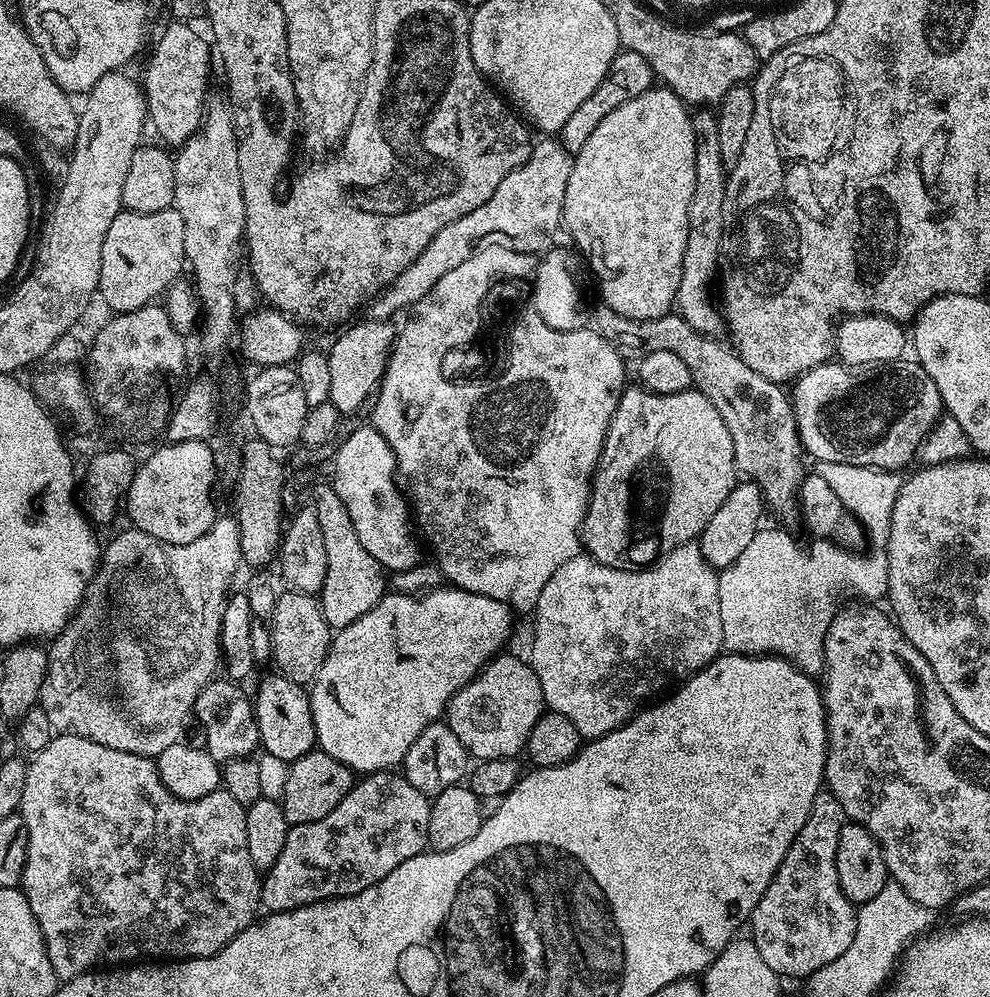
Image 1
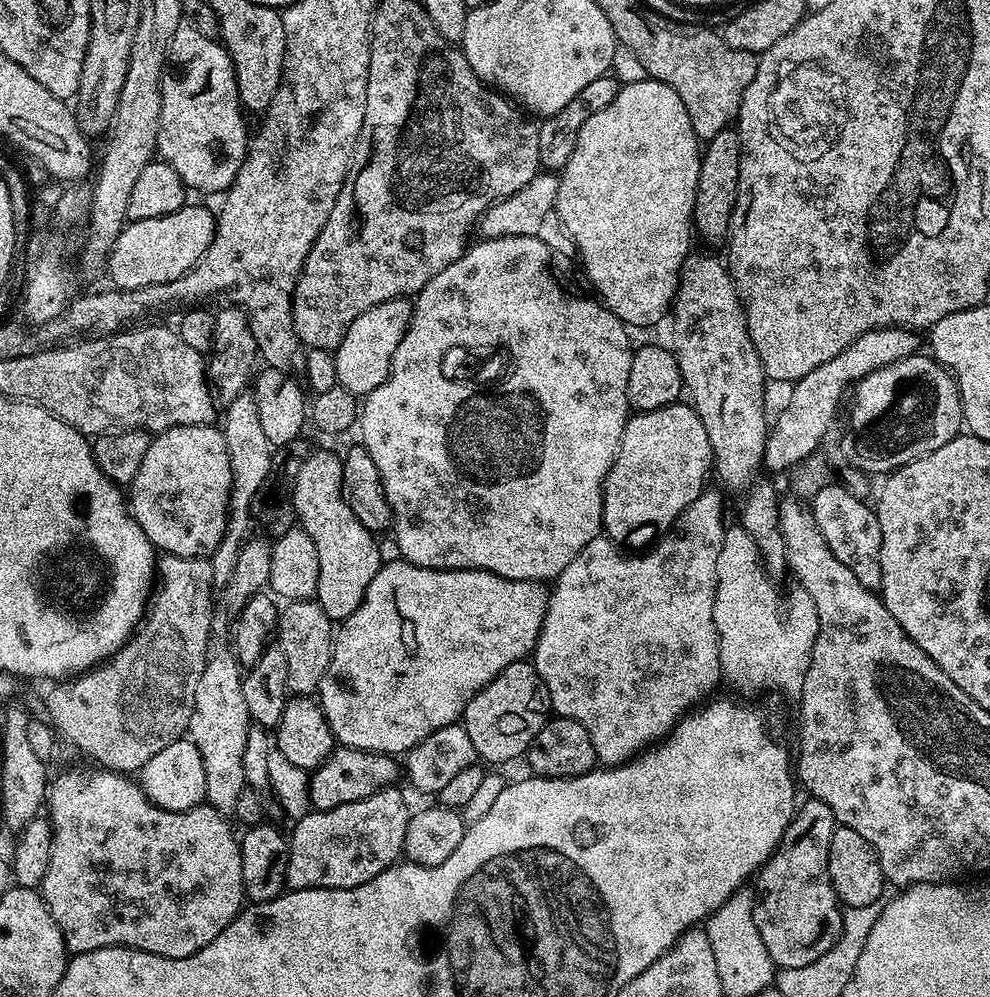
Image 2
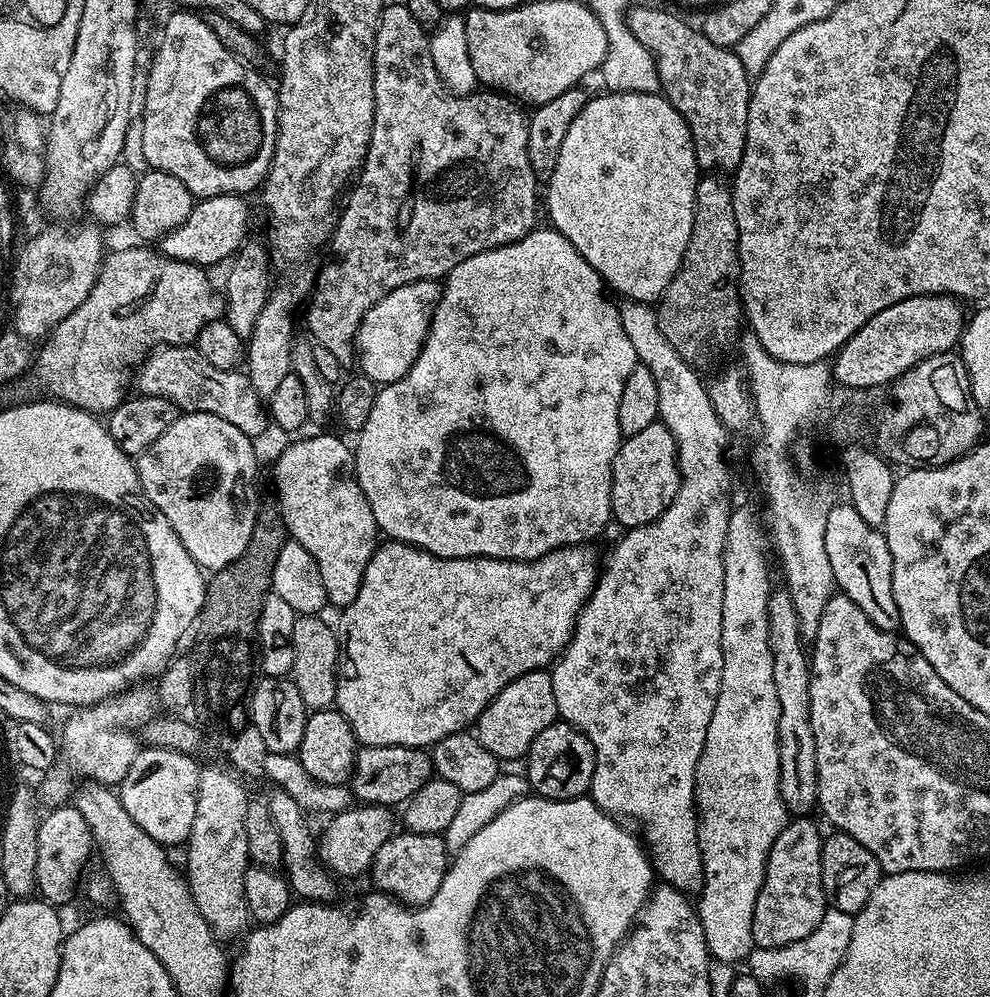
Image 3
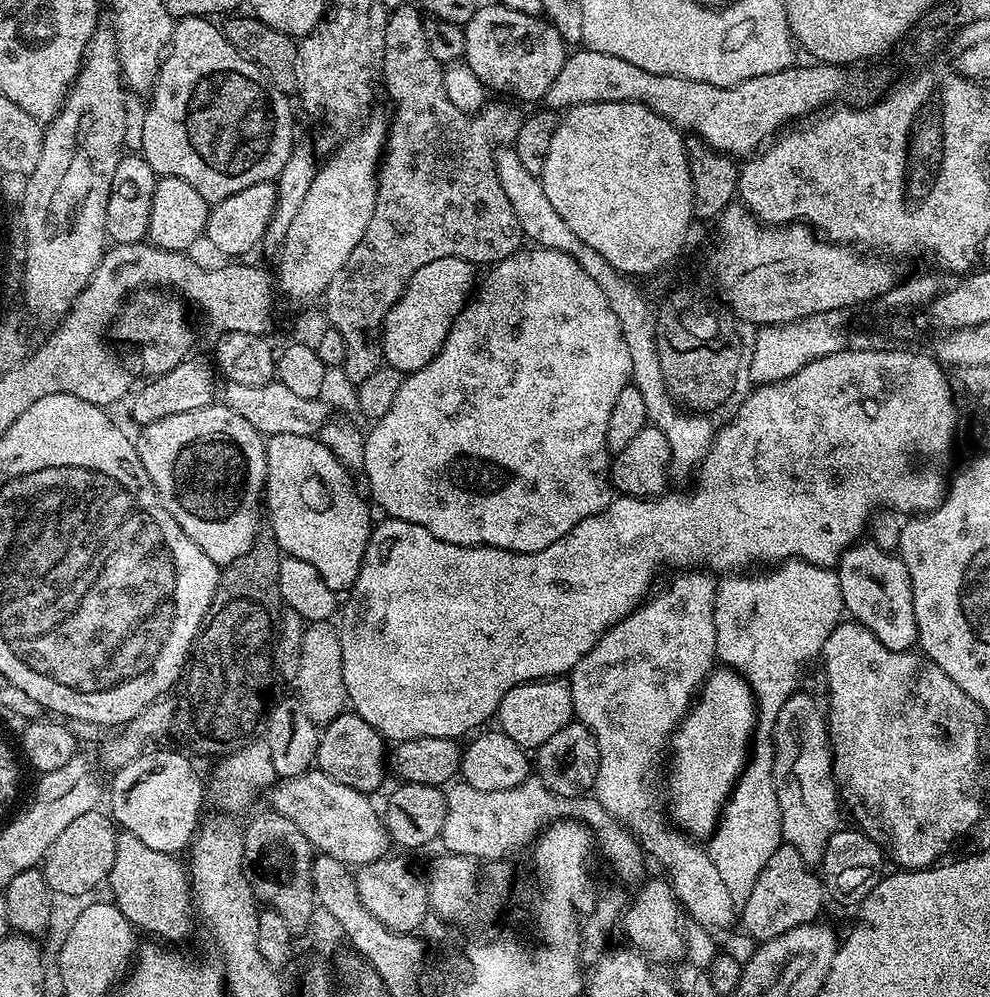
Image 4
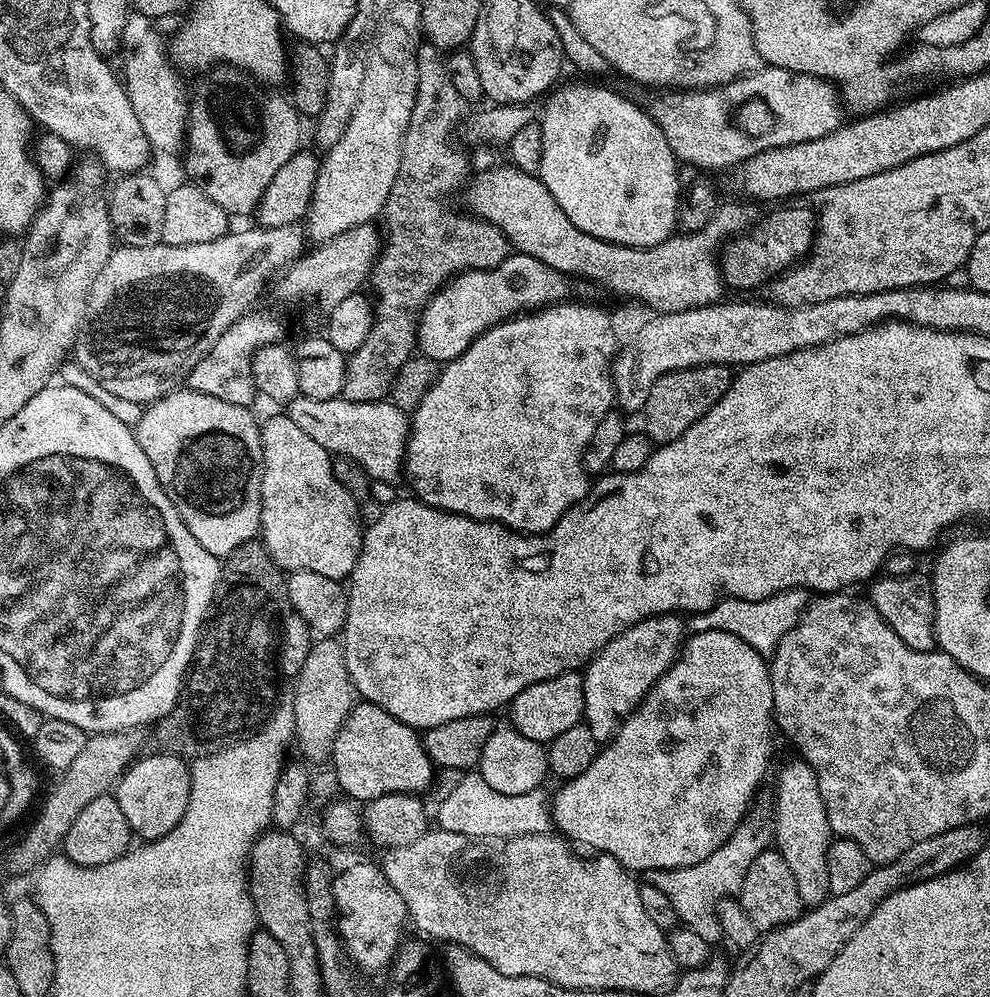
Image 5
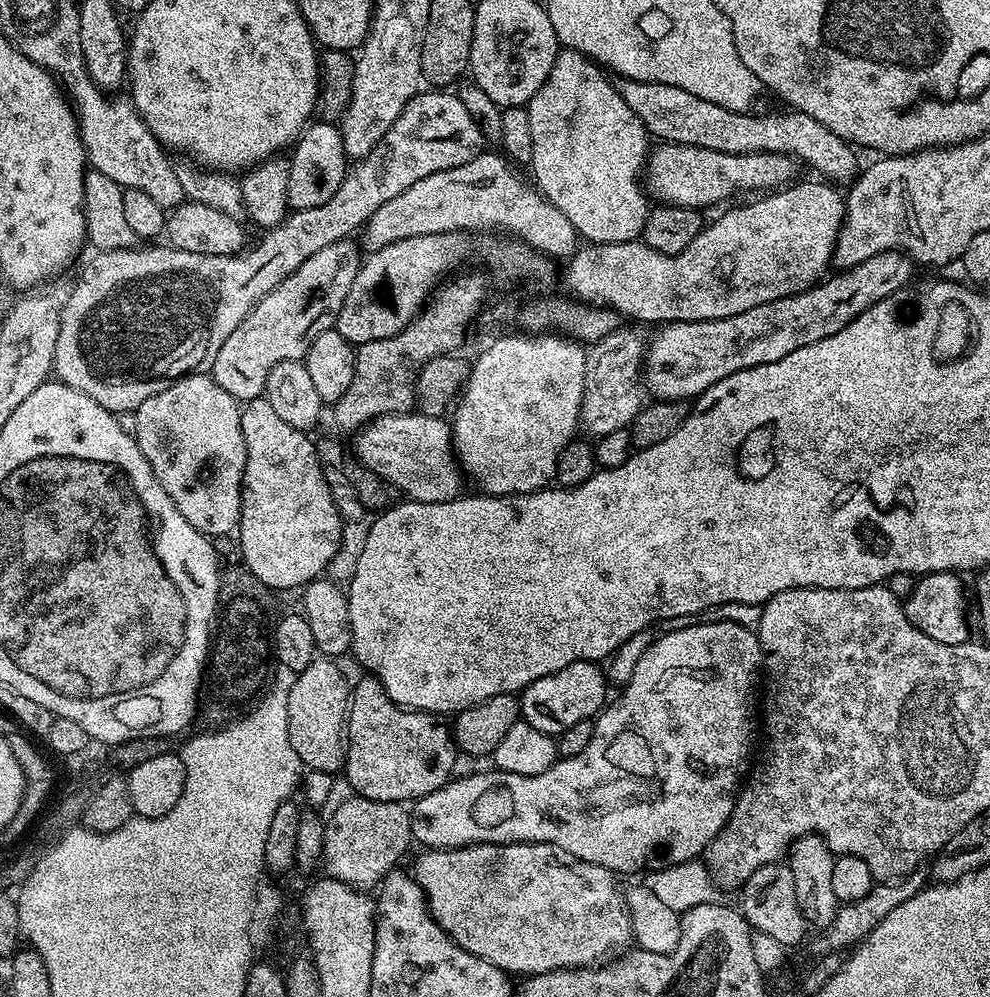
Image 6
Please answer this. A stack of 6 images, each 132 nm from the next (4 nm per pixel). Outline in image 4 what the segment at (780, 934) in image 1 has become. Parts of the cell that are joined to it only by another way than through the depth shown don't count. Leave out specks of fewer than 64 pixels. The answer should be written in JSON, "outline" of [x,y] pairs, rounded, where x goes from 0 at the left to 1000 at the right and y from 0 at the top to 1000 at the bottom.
{"outline":[[[790,845],[786,853],[782,853],[778,865],[770,869],[770,877],[766,877],[762,893],[758,893],[749,904],[751,934],[771,945],[786,941],[786,937],[794,937],[794,933],[802,933],[802,929],[821,926],[834,904],[834,892],[829,880],[820,875],[823,874],[812,864],[810,857],[806,857],[802,849]]]}

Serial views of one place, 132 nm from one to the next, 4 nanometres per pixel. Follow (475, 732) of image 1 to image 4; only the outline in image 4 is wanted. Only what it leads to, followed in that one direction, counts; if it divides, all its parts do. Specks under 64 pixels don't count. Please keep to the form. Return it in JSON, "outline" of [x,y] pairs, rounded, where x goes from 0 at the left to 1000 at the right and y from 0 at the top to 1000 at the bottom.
{"outline":[[[566,680],[536,682],[534,686],[519,688],[519,692],[515,692],[507,700],[500,721],[505,722],[504,733],[519,740],[519,744],[523,744],[523,748],[527,748],[531,752],[546,750],[552,744],[552,740],[564,736],[564,732],[568,732],[568,728],[579,725],[578,691]]]}

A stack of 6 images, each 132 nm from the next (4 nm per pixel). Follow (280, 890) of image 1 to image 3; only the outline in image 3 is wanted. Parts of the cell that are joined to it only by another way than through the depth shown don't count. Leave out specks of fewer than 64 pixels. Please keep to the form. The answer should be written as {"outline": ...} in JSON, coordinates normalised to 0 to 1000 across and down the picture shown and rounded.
{"outline":[[[383,806],[359,808],[340,814],[331,823],[327,836],[321,839],[321,858],[328,871],[336,880],[364,879],[375,872],[382,853],[386,853],[386,845],[397,839],[396,818],[391,809]]]}

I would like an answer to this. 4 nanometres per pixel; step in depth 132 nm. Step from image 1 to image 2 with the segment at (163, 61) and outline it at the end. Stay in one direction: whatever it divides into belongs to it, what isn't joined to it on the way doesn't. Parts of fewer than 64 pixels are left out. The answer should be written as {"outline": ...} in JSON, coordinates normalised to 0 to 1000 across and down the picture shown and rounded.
{"outline":[[[183,23],[172,42],[170,66],[164,78],[164,118],[158,143],[161,159],[171,164],[180,179],[184,179],[187,190],[229,194],[240,171],[246,165],[253,147],[253,132],[251,136],[251,124],[246,116],[248,112],[240,94],[238,71],[229,48],[225,43],[208,38],[208,34],[200,34],[193,24]]]}

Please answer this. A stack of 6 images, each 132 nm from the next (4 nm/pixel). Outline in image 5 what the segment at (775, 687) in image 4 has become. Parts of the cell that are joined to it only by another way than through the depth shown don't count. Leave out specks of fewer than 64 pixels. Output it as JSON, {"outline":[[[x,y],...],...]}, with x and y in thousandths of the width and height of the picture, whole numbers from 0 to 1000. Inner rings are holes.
{"outline":[[[799,590],[773,602],[746,602],[737,598],[734,602],[726,602],[720,610],[702,615],[698,619],[697,630],[699,634],[713,632],[736,634],[749,640],[749,644],[762,648],[762,652],[770,656],[779,656],[783,654],[788,641],[808,623],[808,617],[815,610],[817,601],[817,595],[810,590]],[[756,820],[744,828],[741,837],[737,837],[733,845],[729,845],[729,849],[725,849],[725,853],[717,857],[717,861],[692,871],[666,871],[660,875],[653,875],[649,876],[648,883],[652,887],[664,890],[673,899],[675,909],[682,913],[684,922],[690,930],[701,933],[701,937],[709,937],[709,941],[713,941],[716,945],[723,945],[728,942],[727,926],[723,920],[723,912],[727,910],[727,904],[742,900],[746,896],[749,885],[754,885],[754,873],[758,873],[762,861],[766,861],[766,857],[773,854],[773,851],[772,839],[768,836],[767,828],[760,823],[760,820]]]}

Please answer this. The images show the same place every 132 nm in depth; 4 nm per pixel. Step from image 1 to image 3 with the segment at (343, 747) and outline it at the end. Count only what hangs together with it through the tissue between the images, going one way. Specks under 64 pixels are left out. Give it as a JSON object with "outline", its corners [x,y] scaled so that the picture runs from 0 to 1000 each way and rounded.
{"outline":[[[392,542],[392,543],[391,543],[391,544],[388,544],[388,545],[385,545],[385,546],[384,546],[384,547],[383,547],[383,549],[381,549],[381,551],[380,551],[380,555],[379,555],[379,556],[377,556],[377,558],[376,558],[376,559],[375,559],[375,560],[374,560],[374,564],[373,564],[373,565],[372,565],[372,567],[371,567],[371,568],[370,568],[370,576],[369,576],[369,577],[368,577],[368,579],[367,579],[367,580],[366,580],[366,588],[365,588],[365,589],[364,589],[364,591],[363,591],[363,592],[362,592],[362,600],[358,600],[358,604],[354,604],[354,605],[353,605],[353,606],[351,606],[351,608],[349,608],[349,609],[347,609],[347,611],[345,611],[345,613],[344,613],[344,614],[343,614],[343,615],[342,615],[342,617],[343,617],[343,626],[342,626],[342,625],[340,625],[340,626],[339,626],[339,627],[338,627],[338,631],[339,631],[339,636],[340,636],[340,639],[341,639],[341,641],[342,641],[342,644],[343,644],[343,664],[342,664],[342,666],[340,666],[340,667],[339,667],[339,705],[338,705],[338,707],[337,707],[337,710],[338,710],[338,713],[340,713],[340,714],[343,714],[343,715],[344,715],[344,716],[345,716],[345,717],[346,717],[346,718],[347,718],[347,719],[348,719],[348,720],[349,720],[349,724],[351,724],[351,725],[352,725],[352,727],[354,727],[354,729],[355,729],[355,730],[356,730],[356,734],[357,734],[357,736],[358,736],[358,737],[359,737],[359,738],[360,738],[360,741],[361,741],[361,743],[363,743],[363,745],[364,745],[364,746],[365,746],[365,747],[368,747],[368,748],[371,748],[371,749],[373,749],[373,750],[381,750],[381,749],[382,749],[382,748],[414,748],[414,749],[415,749],[415,750],[427,750],[427,751],[429,751],[429,752],[432,752],[432,751],[435,751],[435,749],[436,749],[436,747],[438,747],[438,746],[440,746],[440,745],[441,745],[441,744],[442,744],[442,743],[444,743],[444,742],[445,742],[445,741],[446,741],[446,740],[451,740],[451,739],[452,739],[452,738],[454,738],[454,737],[455,737],[455,736],[459,736],[459,735],[460,735],[460,734],[468,734],[468,733],[470,733],[470,732],[473,732],[473,731],[476,731],[476,730],[477,730],[477,729],[478,729],[478,727],[480,727],[480,725],[481,725],[481,721],[482,721],[482,720],[483,720],[483,719],[485,719],[485,717],[486,717],[486,716],[487,716],[487,712],[491,712],[491,708],[495,708],[495,704],[496,704],[496,703],[497,703],[497,701],[499,701],[499,699],[500,699],[500,698],[501,698],[501,697],[503,697],[503,695],[505,695],[505,693],[507,693],[507,691],[508,691],[508,690],[510,690],[510,689],[511,689],[511,688],[515,688],[515,684],[519,684],[519,680],[527,680],[527,676],[535,676],[535,675],[536,675],[536,674],[540,674],[540,673],[542,673],[542,672],[549,672],[549,671],[553,671],[553,670],[554,670],[554,669],[555,669],[555,667],[557,667],[557,666],[558,666],[558,665],[559,665],[559,663],[561,663],[561,662],[562,662],[562,661],[563,661],[563,659],[565,659],[565,657],[566,657],[566,655],[567,655],[567,654],[569,654],[569,652],[570,652],[570,649],[571,649],[571,648],[573,648],[573,647],[574,647],[574,645],[575,645],[575,644],[576,644],[576,640],[577,640],[577,639],[578,639],[578,633],[579,633],[579,632],[581,632],[581,631],[582,631],[582,621],[583,621],[583,620],[584,620],[584,616],[585,616],[585,615],[586,615],[586,613],[587,613],[587,612],[588,612],[588,608],[589,608],[589,607],[590,607],[590,605],[592,605],[592,603],[593,603],[593,602],[594,602],[594,601],[595,601],[595,600],[596,600],[596,596],[597,596],[597,595],[598,595],[598,594],[599,594],[599,592],[600,592],[600,591],[601,591],[601,590],[602,590],[602,583],[603,583],[603,581],[604,581],[604,579],[605,579],[605,576],[606,576],[606,571],[607,571],[607,567],[606,567],[606,566],[605,566],[605,565],[604,565],[604,558],[603,558],[603,562],[602,562],[602,554],[601,554],[601,552],[600,552],[600,551],[598,551],[598,548],[595,548],[595,547],[594,547],[594,546],[580,546],[580,547],[578,547],[578,549],[576,549],[576,550],[565,550],[565,551],[564,551],[564,552],[560,552],[560,553],[559,553],[559,554],[557,554],[557,555],[556,555],[556,556],[552,556],[552,557],[551,557],[551,558],[548,558],[548,559],[547,559],[547,560],[543,560],[543,561],[542,561],[542,562],[500,562],[500,561],[499,561],[499,560],[455,560],[455,561],[454,561],[454,562],[447,562],[447,561],[446,561],[446,560],[442,560],[442,559],[441,559],[441,558],[439,558],[439,557],[438,557],[438,556],[434,556],[434,555],[433,555],[433,554],[428,554],[428,553],[426,553],[426,552],[425,552],[425,551],[424,551],[424,550],[420,550],[420,549],[419,549],[419,548],[417,548],[417,546],[408,546],[408,545],[407,545],[407,544],[405,544],[405,543],[404,543],[404,542]]]}

